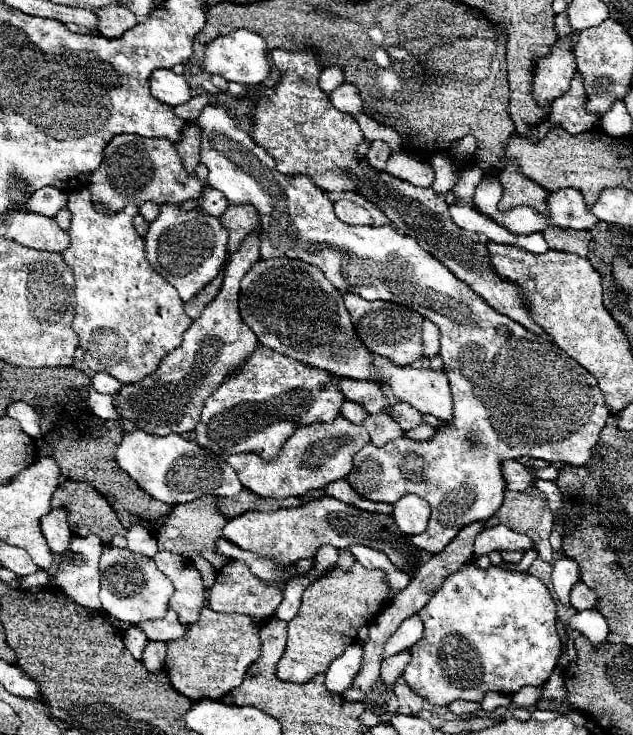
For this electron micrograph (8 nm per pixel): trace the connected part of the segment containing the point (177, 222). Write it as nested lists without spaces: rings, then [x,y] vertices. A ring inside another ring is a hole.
[[[167,203],[161,205],[159,217],[149,225],[145,235],[145,255],[151,267],[179,291],[181,299],[189,301],[201,287],[217,277],[219,269],[225,265],[228,236],[219,218],[197,209],[185,213],[179,209],[179,205]]]

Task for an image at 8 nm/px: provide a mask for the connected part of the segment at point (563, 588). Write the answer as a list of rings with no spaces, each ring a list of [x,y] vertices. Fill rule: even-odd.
[[[565,557],[565,559],[559,559],[555,565],[553,565],[553,575],[551,575],[551,581],[553,581],[553,587],[555,587],[555,593],[557,593],[557,599],[564,606],[569,606],[569,591],[573,589],[573,585],[579,581],[579,567],[573,559]]]

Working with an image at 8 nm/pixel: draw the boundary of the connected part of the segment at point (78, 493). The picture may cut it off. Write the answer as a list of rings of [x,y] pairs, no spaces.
[[[65,481],[63,485],[57,487],[57,491],[53,493],[51,499],[51,507],[63,507],[67,509],[67,517],[69,517],[69,527],[75,535],[89,535],[95,533],[99,535],[105,543],[111,541],[113,535],[125,535],[125,529],[117,517],[117,513],[111,509],[109,501],[97,491],[93,489],[93,485],[85,485],[79,481]]]

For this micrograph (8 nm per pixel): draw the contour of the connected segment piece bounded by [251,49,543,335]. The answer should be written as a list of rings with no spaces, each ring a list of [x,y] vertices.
[[[275,49],[271,51],[271,57],[277,63],[281,79],[273,87],[273,95],[261,95],[257,99],[253,109],[255,115],[251,139],[275,159],[277,171],[283,175],[307,175],[323,191],[353,191],[363,195],[391,219],[397,231],[417,239],[427,253],[437,257],[447,269],[451,269],[455,277],[479,293],[495,311],[541,335],[543,329],[531,319],[523,301],[519,301],[519,289],[493,273],[487,247],[471,241],[463,229],[453,225],[449,205],[443,199],[443,193],[451,191],[459,179],[459,171],[451,159],[443,153],[432,155],[429,163],[437,179],[427,189],[399,181],[387,171],[371,169],[371,165],[357,155],[357,147],[363,143],[363,133],[357,125],[357,119],[351,113],[335,109],[329,101],[329,95],[319,89],[319,73],[323,71],[319,57],[315,57],[311,49]]]

